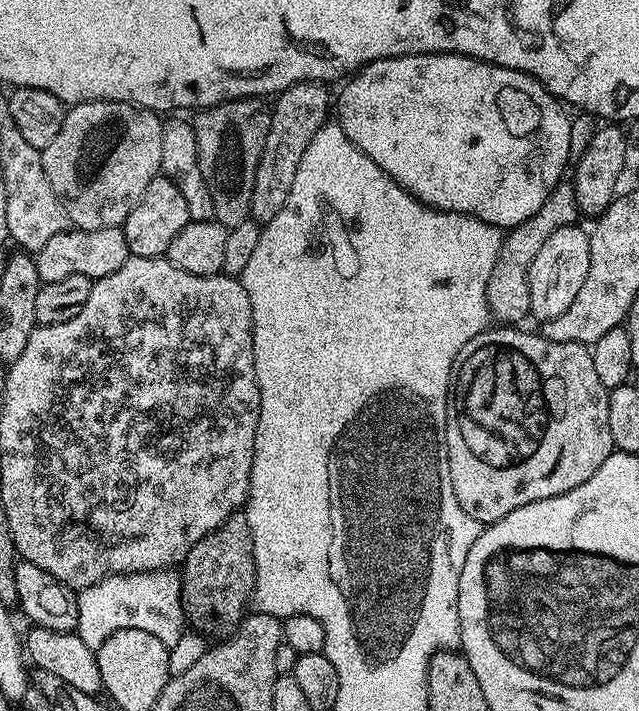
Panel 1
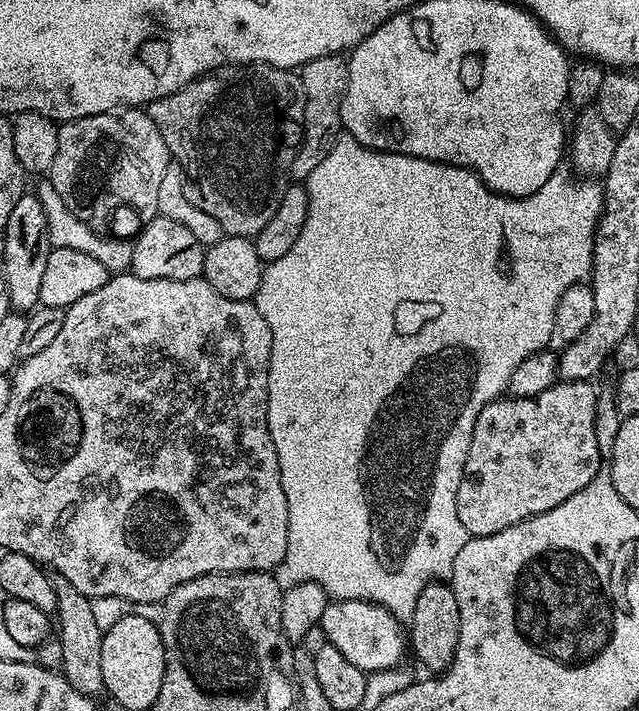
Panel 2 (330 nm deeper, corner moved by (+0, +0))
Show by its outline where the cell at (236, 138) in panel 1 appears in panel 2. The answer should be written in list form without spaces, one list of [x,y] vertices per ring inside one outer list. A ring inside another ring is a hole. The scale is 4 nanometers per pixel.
[[[253,64],[249,71],[252,73],[249,76],[235,76],[232,72],[235,71],[220,70],[215,74],[202,76],[185,88],[179,88],[174,94],[166,94],[166,98],[158,98],[152,104],[147,105],[146,111],[154,122],[154,126],[158,126],[171,159],[178,161],[184,173],[188,175],[190,195],[196,201],[196,205],[202,210],[206,210],[206,214],[210,214],[210,218],[218,218],[218,226],[222,226],[226,236],[254,238],[260,233],[262,226],[266,226],[266,222],[270,222],[270,218],[274,216],[274,210],[278,210],[278,202],[284,197],[284,189],[290,184],[292,163],[296,157],[296,151],[300,148],[300,143],[304,141],[304,87],[300,81],[299,71],[291,68],[271,68],[269,64]]]

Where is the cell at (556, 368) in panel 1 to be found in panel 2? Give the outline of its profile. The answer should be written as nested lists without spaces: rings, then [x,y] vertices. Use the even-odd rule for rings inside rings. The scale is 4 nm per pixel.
[[[560,380],[550,385],[546,390],[542,390],[542,394],[538,394],[537,396],[507,398],[508,400],[497,398],[489,402],[480,411],[478,418],[474,422],[474,434],[470,438],[470,450],[466,454],[464,473],[456,491],[458,519],[462,522],[462,526],[466,526],[469,537],[498,534],[518,522],[529,520],[531,516],[537,516],[546,510],[554,510],[554,506],[558,506],[562,502],[566,502],[566,498],[578,494],[578,490],[582,490],[596,477],[596,473],[601,471],[602,464],[600,463],[602,463],[602,457],[598,450],[598,438],[594,438],[594,418],[596,417],[596,397],[598,392],[597,389],[592,389],[592,386],[587,380]]]

